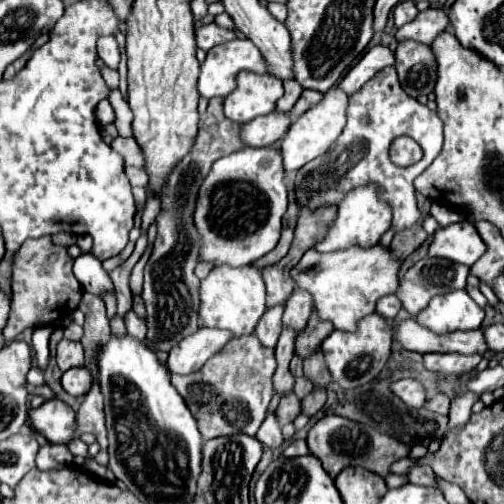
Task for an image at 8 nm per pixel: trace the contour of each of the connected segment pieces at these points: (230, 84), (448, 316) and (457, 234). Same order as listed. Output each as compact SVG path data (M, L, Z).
M236 39L212 47L198 77L200 95L206 99L226 97L236 87L236 75L244 69L266 73L266 61L252 41Z
M454 291L454 293L434 297L430 301L430 305L426 305L426 309L422 309L422 313L418 313L418 317L416 317L416 321L420 325L426 325L434 333L452 333L458 329L462 329L462 331L478 329L482 319L484 319L484 311L474 303L474 299L466 291Z
M468 221L440 227L434 233L434 239L428 249L430 257L442 257L464 265L474 265L484 251L486 245L482 237L478 235L476 227Z

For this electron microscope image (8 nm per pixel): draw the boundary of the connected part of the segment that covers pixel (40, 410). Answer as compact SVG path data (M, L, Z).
M50 399L36 409L30 409L30 427L50 443L70 443L74 417L76 413L70 405L60 399Z

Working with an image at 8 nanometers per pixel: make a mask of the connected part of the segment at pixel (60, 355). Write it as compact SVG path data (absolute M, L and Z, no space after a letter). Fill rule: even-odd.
M62 339L58 343L56 361L58 361L58 367L62 371L68 371L72 367L82 367L84 365L84 349L82 349L82 345L76 343L76 341Z

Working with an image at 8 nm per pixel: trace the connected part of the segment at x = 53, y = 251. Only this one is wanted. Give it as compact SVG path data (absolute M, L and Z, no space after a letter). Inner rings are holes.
M40 237L40 239L28 239L22 243L22 249L14 255L14 265L12 265L12 309L10 317L4 329L6 343L14 341L24 329L28 327L52 327L58 325L66 315L70 315L82 297L82 285L72 273L72 263L74 259L68 255L68 249L62 245L54 245L52 237Z

